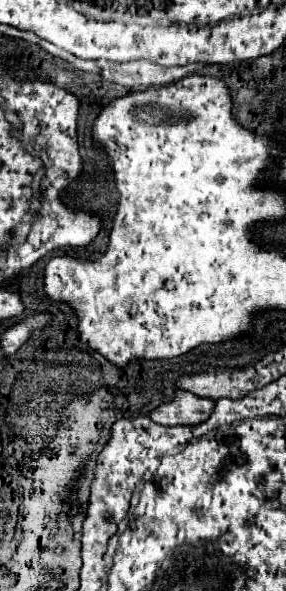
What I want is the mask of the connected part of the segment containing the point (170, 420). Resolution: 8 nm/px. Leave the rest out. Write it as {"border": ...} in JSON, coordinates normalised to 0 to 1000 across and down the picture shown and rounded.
{"border":[[[615,660],[608,673],[580,684],[559,684],[538,697],[517,704],[552,717],[622,721],[622,717],[692,717],[720,711],[741,697],[748,680],[734,673],[685,670],[657,660]]]}

